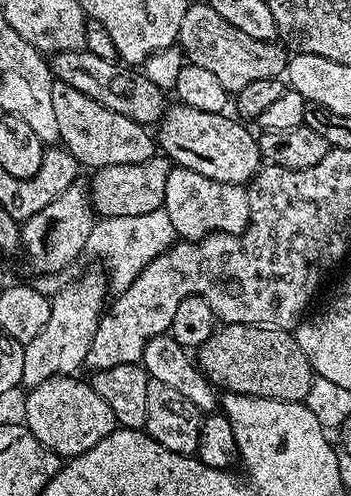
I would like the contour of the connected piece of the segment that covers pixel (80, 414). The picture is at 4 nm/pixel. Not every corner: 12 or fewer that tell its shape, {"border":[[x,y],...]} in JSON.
{"border":[[92,383],[28,389],[25,427],[62,458],[118,427]]}

